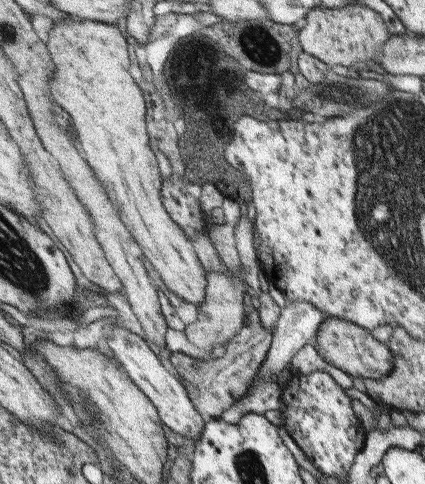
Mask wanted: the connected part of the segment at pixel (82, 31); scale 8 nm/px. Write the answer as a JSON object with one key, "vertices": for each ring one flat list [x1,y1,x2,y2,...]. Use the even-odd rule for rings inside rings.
{"vertices":[[69,17,68,19,59,20,58,22,54,21,54,27,49,32,47,46,48,50,51,52,52,58,57,64,56,75,51,76,51,80,49,80,53,90,53,97,56,103,60,104,62,108,68,111,76,130,76,136,78,136,78,142,80,142,82,152,84,152,84,154,82,154,84,160,86,160,88,166,91,167,94,174,98,177,98,180,102,183,104,192,112,200,112,204,116,206,116,210,119,210,121,221,128,226,128,230,132,231,136,239,136,244,139,246,142,254,148,259,148,262,150,262,150,266,156,270,166,288,176,296,182,298,185,302,190,302,198,306,205,299,204,284,207,284,207,278,204,278,204,270,202,270,202,266,200,266,200,258,198,254,196,254,192,242,187,235,182,234,182,229,178,228,178,225,167,213,166,208,162,208,163,204,160,204,160,196,162,195,160,191,160,172,158,172,158,166,156,166,156,158,154,158,152,150,148,148,148,134,146,134,146,122,144,122,144,112,146,112,146,110,144,110,144,100,142,100,142,94,140,94,140,90,136,88,132,76,128,74,130,62,128,62,128,54,126,54,126,40,120,36,120,32,118,32,118,28,116,28,116,24,114,23,96,22,94,20]]}

